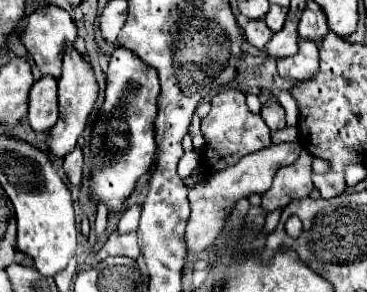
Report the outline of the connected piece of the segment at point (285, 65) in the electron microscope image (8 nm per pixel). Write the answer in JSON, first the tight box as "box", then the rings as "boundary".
{"box":[278,41,318,83],"boundary":[[[300,41],[300,51],[292,57],[278,59],[278,73],[284,79],[290,79],[294,83],[308,81],[316,77],[318,69],[318,47],[314,41]]]}

